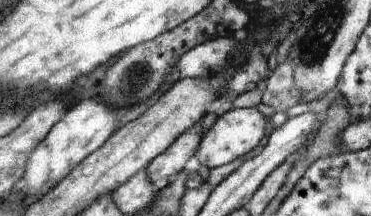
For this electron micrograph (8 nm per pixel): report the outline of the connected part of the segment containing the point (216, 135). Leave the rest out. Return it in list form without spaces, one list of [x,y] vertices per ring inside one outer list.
[[[257,107],[228,110],[223,115],[218,116],[214,124],[201,137],[201,142],[194,154],[195,158],[199,160],[200,164],[212,169],[247,154],[261,142],[261,138],[265,134],[266,119],[267,117],[264,117]]]

